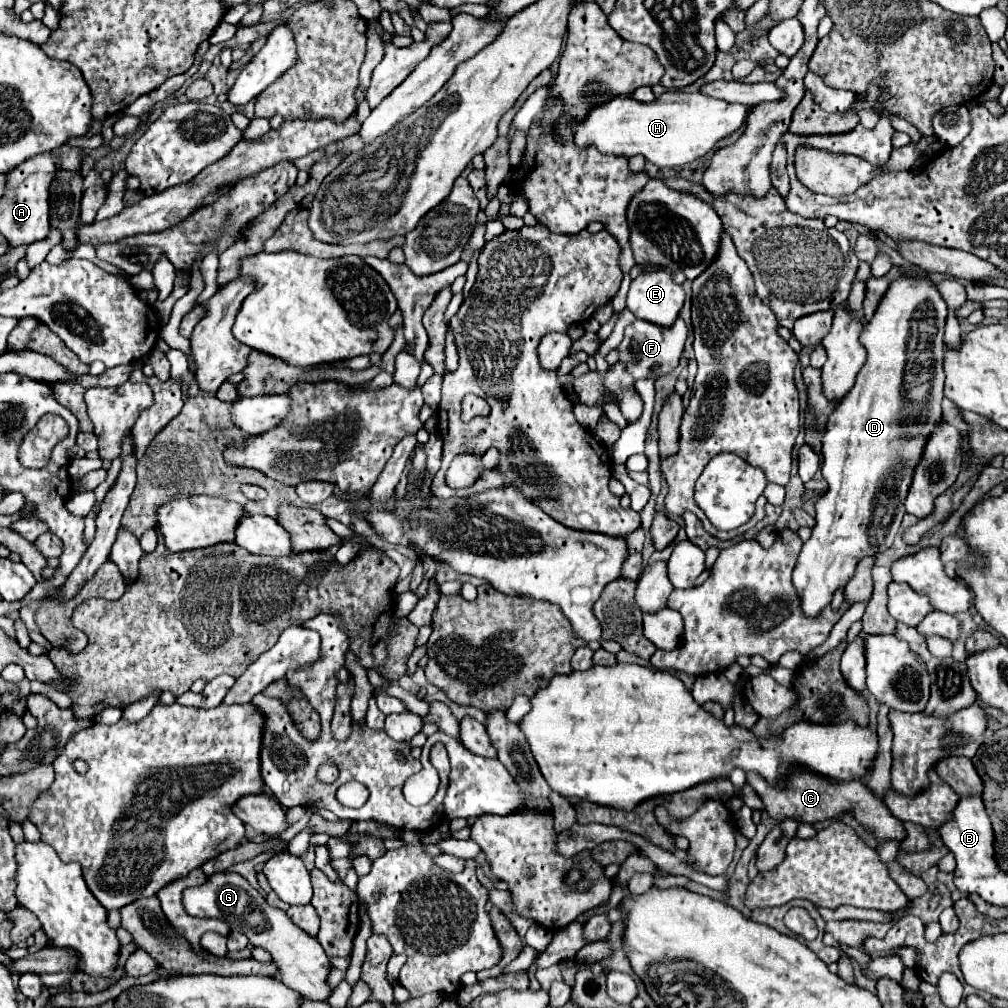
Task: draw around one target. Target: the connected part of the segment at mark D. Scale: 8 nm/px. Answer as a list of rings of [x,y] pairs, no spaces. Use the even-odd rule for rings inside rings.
[[[907,273],[889,283],[873,319],[861,333],[867,361],[857,375],[855,387],[841,399],[825,423],[821,469],[829,491],[815,503],[817,523],[811,539],[803,543],[793,571],[793,585],[801,593],[801,609],[809,617],[819,615],[831,603],[835,589],[853,577],[863,557],[883,553],[893,545],[905,515],[905,497],[913,481],[913,471],[923,457],[927,439],[941,423],[941,401],[945,397],[945,371],[939,357],[929,401],[921,403],[921,413],[913,421],[903,417],[909,401],[901,397],[907,345],[913,325],[923,325],[921,329],[925,331],[921,333],[929,333],[929,337],[943,337],[945,319],[947,305],[933,281],[925,273]]]

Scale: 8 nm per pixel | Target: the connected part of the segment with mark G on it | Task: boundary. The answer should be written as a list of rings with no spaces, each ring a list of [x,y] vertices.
[[[215,873],[201,887],[185,889],[183,903],[189,915],[225,919],[231,931],[241,931],[249,937],[249,941],[255,947],[267,949],[279,967],[279,979],[291,989],[295,989],[301,997],[309,1001],[327,1001],[331,997],[331,991],[333,991],[329,985],[331,965],[321,943],[317,943],[317,939],[309,937],[297,925],[293,925],[285,911],[271,907],[259,895],[257,889],[251,889],[251,885],[241,875]]]

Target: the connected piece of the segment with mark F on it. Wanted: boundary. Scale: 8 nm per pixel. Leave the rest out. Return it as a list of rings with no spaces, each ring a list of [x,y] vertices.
[[[635,319],[631,325],[625,327],[623,341],[621,341],[619,347],[617,347],[617,351],[619,351],[619,361],[625,365],[627,373],[631,373],[631,377],[633,377],[635,383],[637,383],[639,379],[649,377],[649,375],[665,377],[667,373],[671,373],[671,371],[679,365],[685,339],[687,339],[687,327],[685,327],[683,319],[677,319],[675,325],[673,325],[669,331],[665,331],[663,327],[645,323],[645,321],[641,321],[641,319]]]

